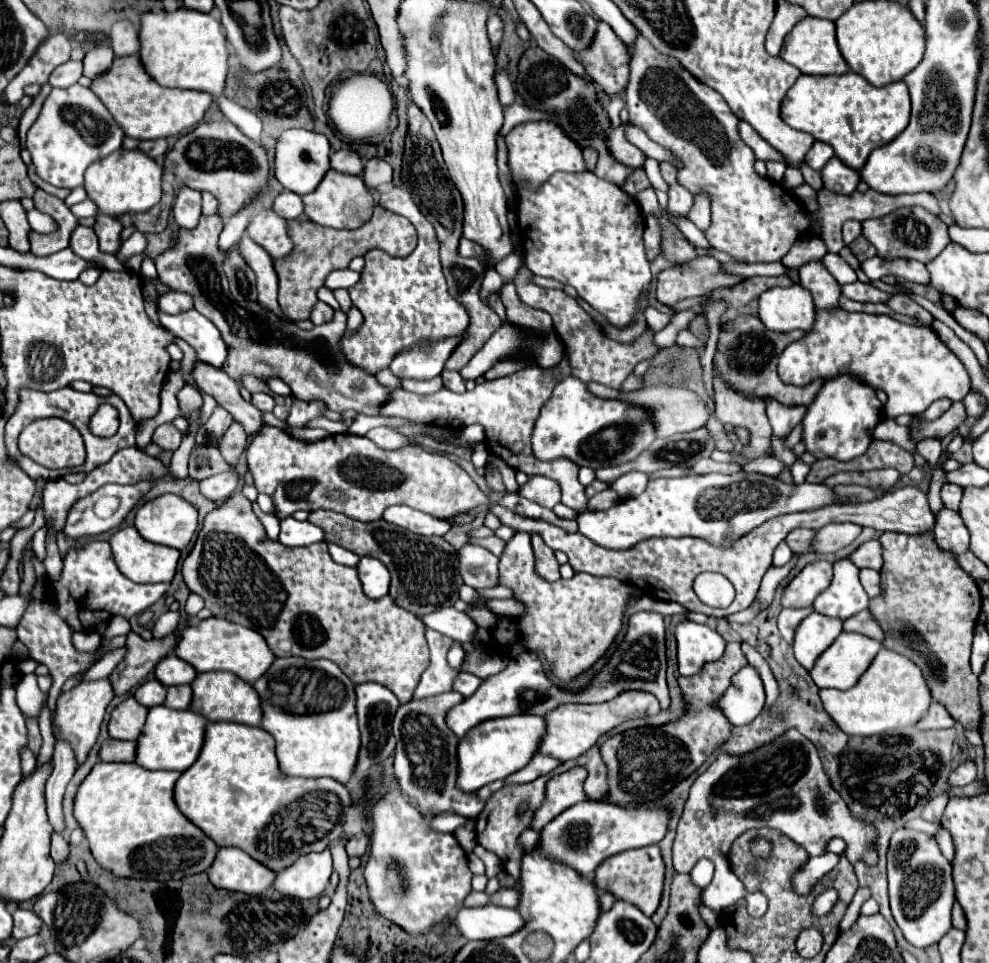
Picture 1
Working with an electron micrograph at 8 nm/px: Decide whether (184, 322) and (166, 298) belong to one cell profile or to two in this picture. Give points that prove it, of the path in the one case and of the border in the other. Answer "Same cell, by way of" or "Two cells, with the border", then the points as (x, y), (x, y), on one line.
Two cells, with the border (159, 313), (167, 315), (179, 315), (179, 313), (184, 313), (194, 308)

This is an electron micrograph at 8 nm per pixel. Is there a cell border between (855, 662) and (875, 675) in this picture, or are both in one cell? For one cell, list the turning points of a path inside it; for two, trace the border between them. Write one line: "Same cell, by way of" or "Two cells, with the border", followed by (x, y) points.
Two cells, with the border (819, 689), (850, 689), (853, 685), (857, 684), (861, 675), (869, 668), (869, 665), (871, 665), (873, 659), (882, 648)

